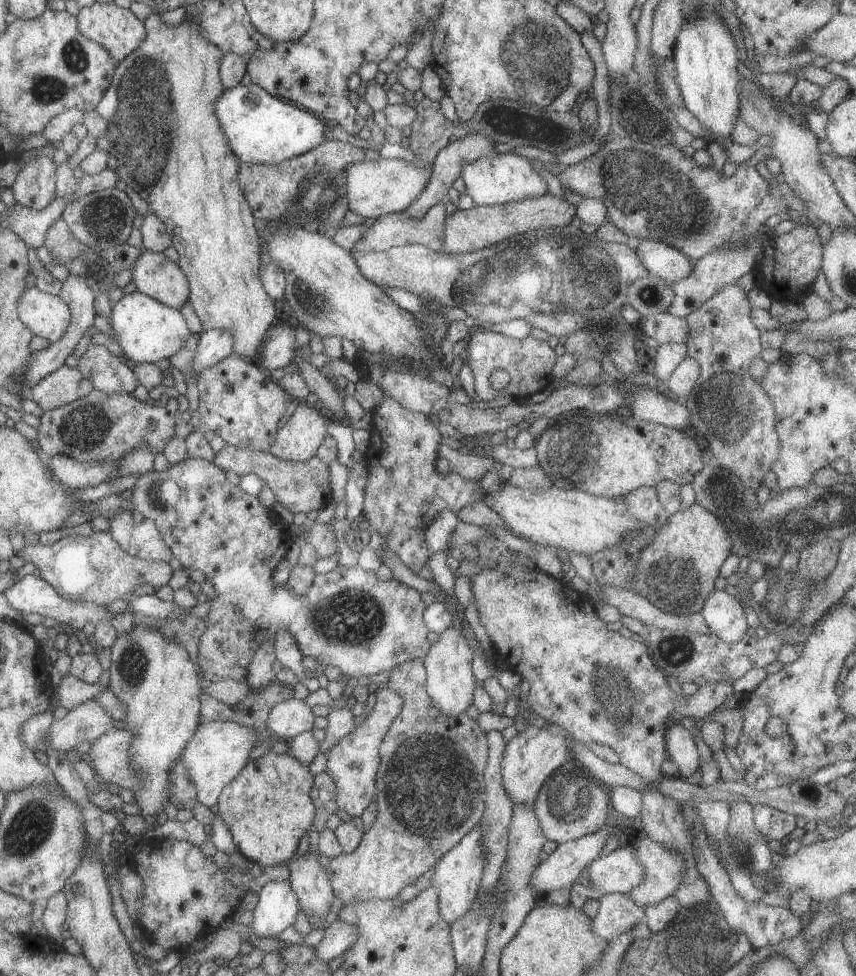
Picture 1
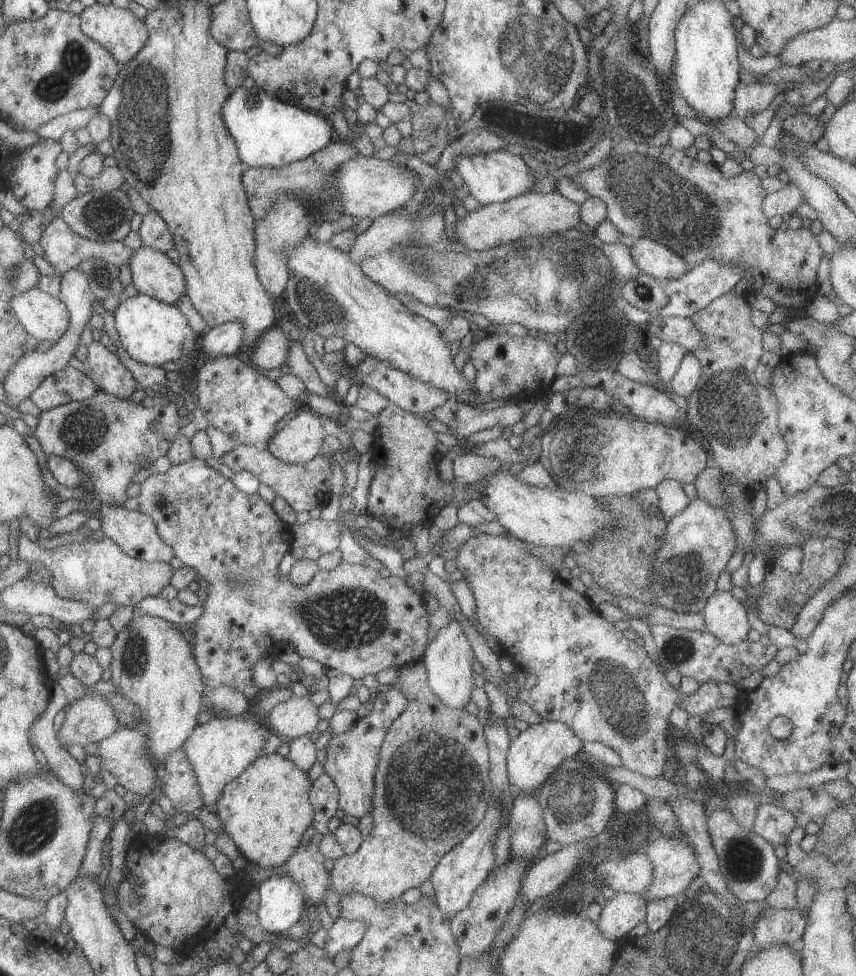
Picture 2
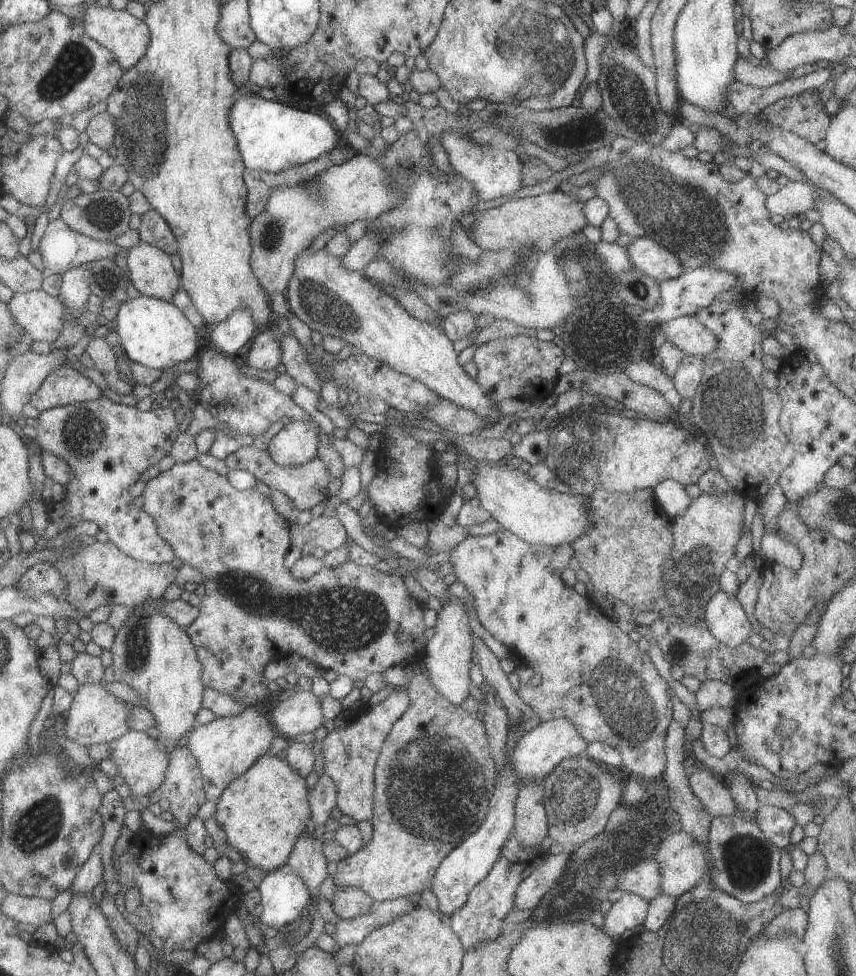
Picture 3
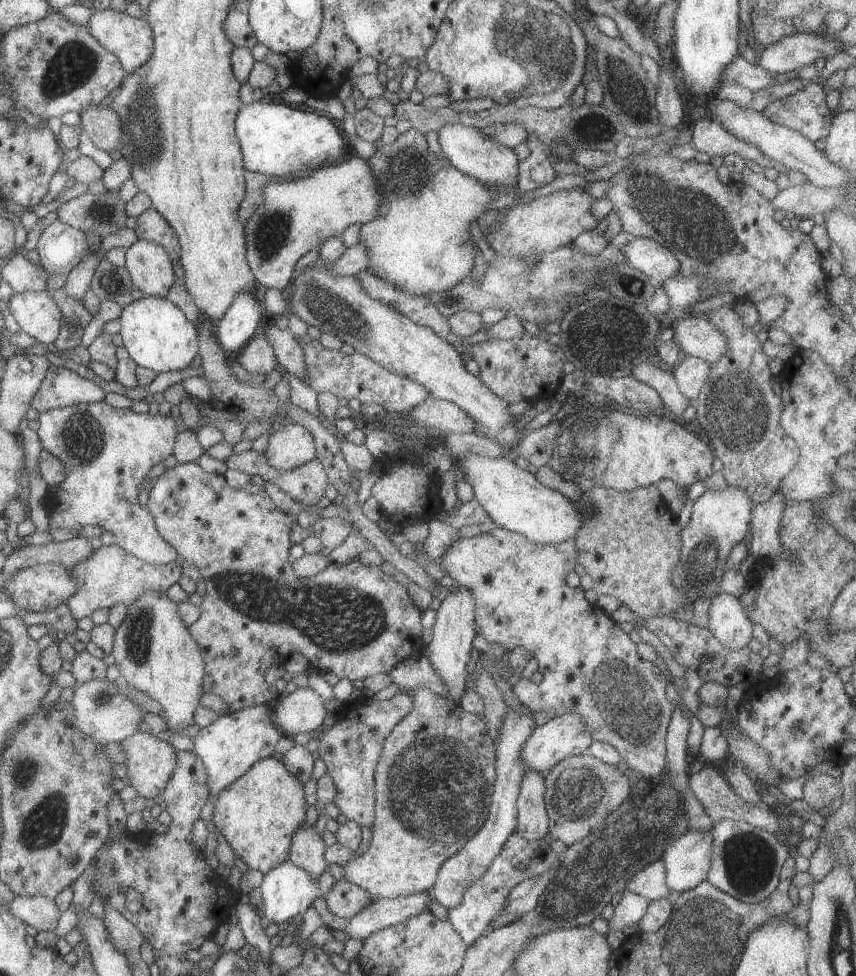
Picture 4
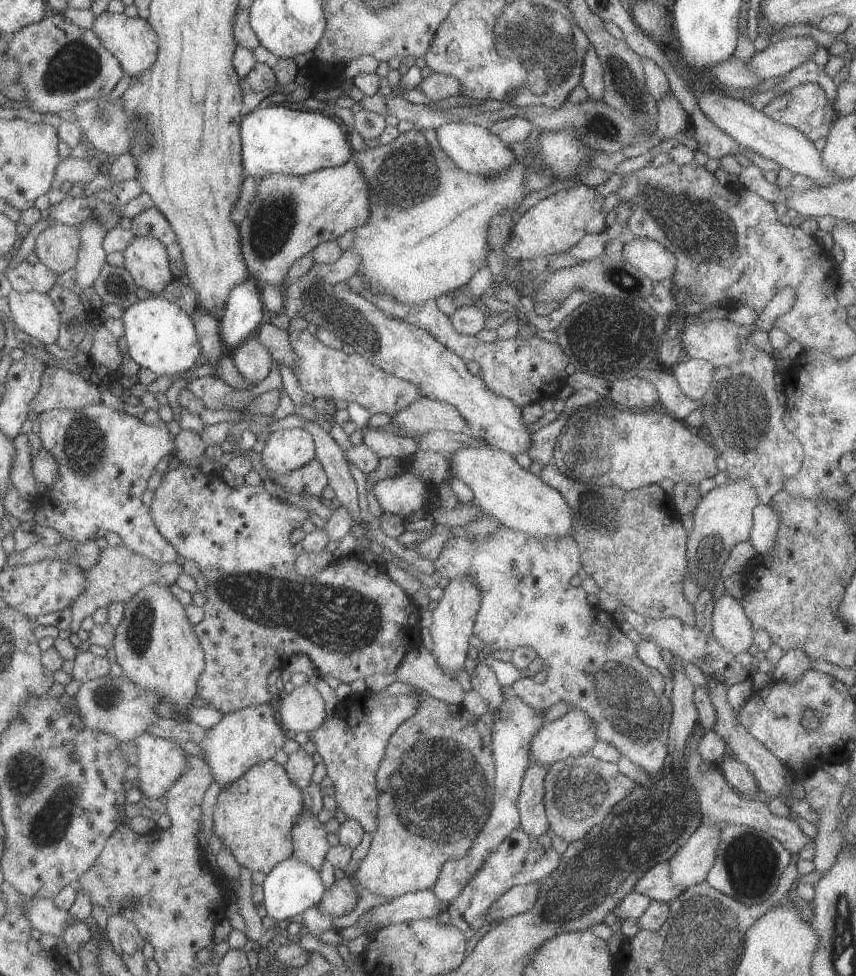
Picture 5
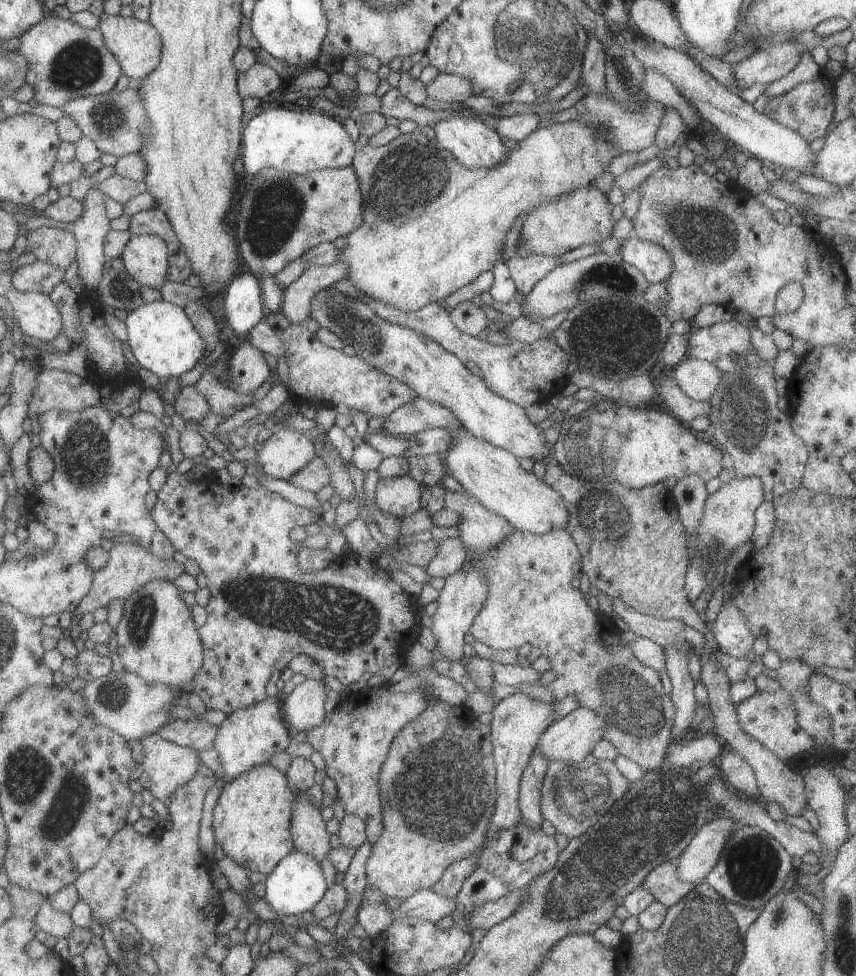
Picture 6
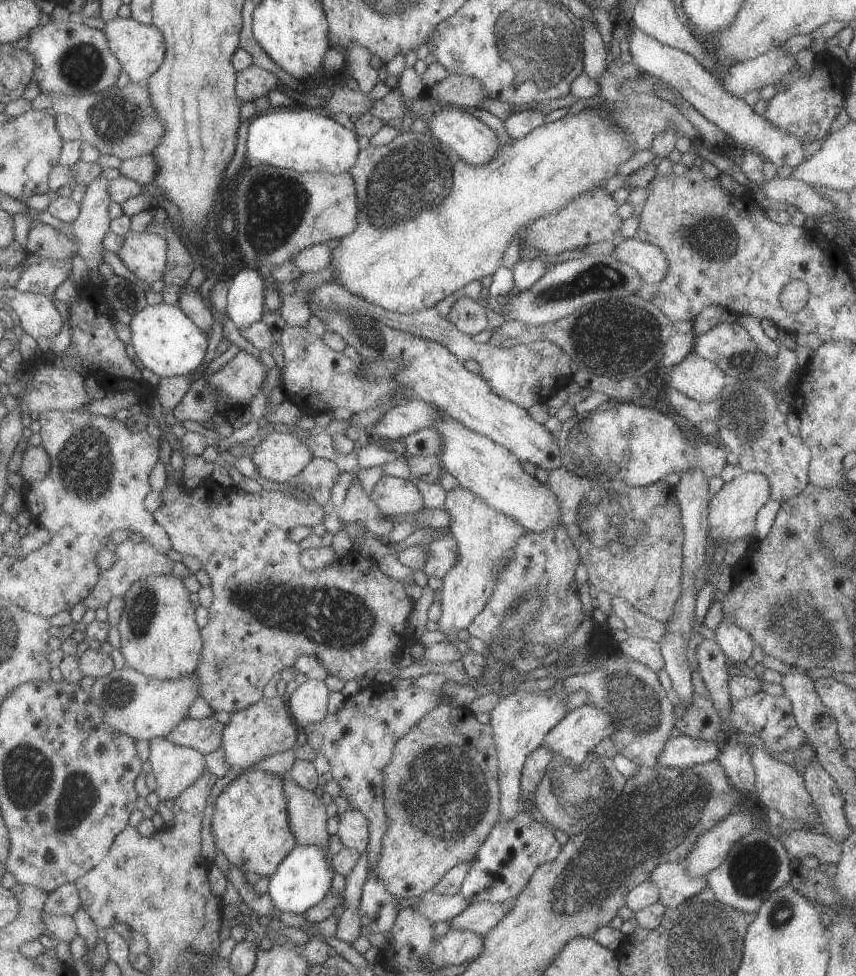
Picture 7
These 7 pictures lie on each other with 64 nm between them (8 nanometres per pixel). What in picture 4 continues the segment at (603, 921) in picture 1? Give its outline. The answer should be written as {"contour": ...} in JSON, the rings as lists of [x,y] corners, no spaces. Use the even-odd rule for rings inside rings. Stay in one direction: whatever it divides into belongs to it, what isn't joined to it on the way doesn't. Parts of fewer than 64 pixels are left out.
{"contour":[[[626,889],[618,905],[614,907],[614,914],[609,921],[612,930],[624,930],[628,926],[638,924],[647,912],[649,900]]]}

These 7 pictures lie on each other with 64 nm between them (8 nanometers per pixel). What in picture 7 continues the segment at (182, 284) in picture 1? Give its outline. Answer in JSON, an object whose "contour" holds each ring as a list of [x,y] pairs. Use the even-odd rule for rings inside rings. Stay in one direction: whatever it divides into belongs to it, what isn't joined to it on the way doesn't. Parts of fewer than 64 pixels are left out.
{"contour":[[[128,231],[117,255],[126,267],[133,272],[138,280],[148,284],[160,281],[167,268],[167,241],[155,233],[136,233]]]}

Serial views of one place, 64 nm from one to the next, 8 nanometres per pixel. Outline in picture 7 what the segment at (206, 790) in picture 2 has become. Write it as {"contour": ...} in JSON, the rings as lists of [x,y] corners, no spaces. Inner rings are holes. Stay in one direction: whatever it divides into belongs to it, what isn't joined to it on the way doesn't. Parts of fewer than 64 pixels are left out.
{"contour":[[[278,695],[276,698],[263,697],[253,706],[247,707],[232,715],[230,723],[222,732],[221,750],[225,762],[230,768],[230,774],[240,774],[240,770],[251,769],[262,758],[269,758],[277,753],[290,751],[297,743],[298,726],[292,721],[287,708],[287,702]]]}

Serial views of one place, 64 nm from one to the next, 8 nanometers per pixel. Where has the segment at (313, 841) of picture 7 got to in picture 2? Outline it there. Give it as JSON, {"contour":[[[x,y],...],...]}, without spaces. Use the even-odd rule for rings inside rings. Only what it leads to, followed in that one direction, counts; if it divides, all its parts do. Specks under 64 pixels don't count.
{"contour":[[[309,842],[307,846],[300,844],[296,848],[296,852],[286,862],[285,871],[302,888],[306,901],[318,902],[318,900],[324,900],[331,888],[331,876],[324,866],[324,859],[325,856],[320,852],[320,846]]]}

